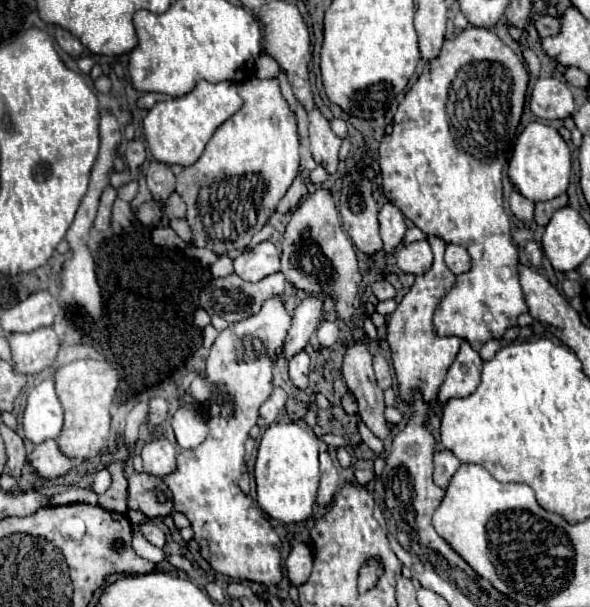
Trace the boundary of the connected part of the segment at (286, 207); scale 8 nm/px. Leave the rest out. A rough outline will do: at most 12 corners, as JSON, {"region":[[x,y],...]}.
{"region":[[305,176],[293,180],[277,212],[293,212],[309,192]]}

